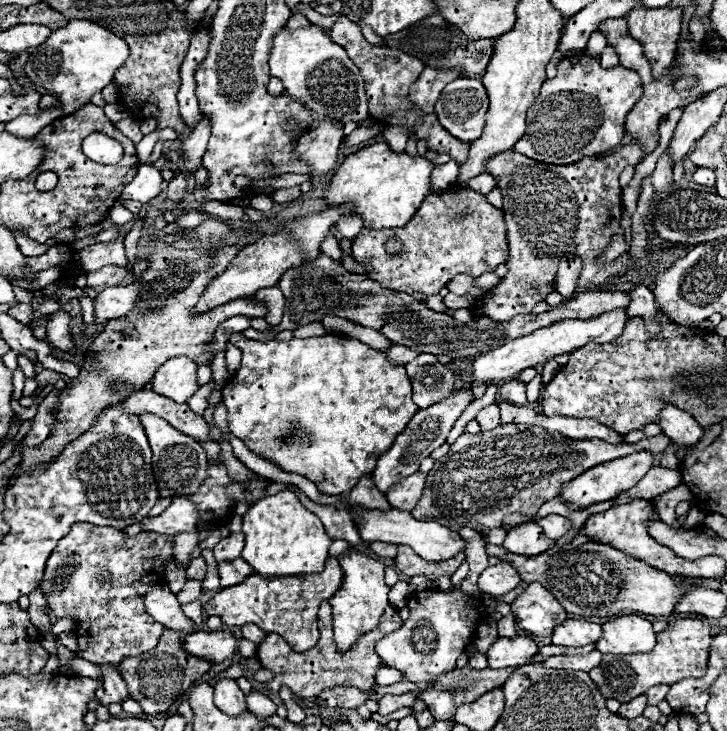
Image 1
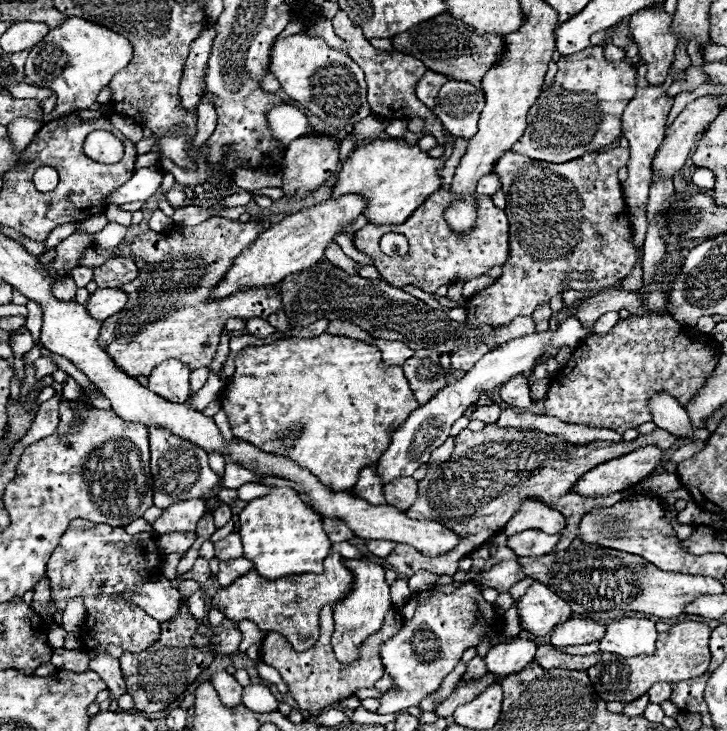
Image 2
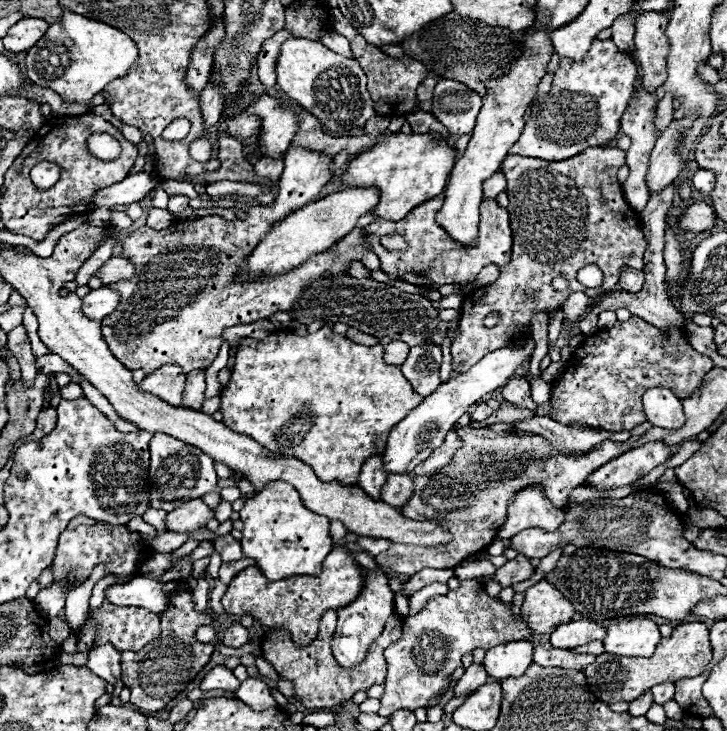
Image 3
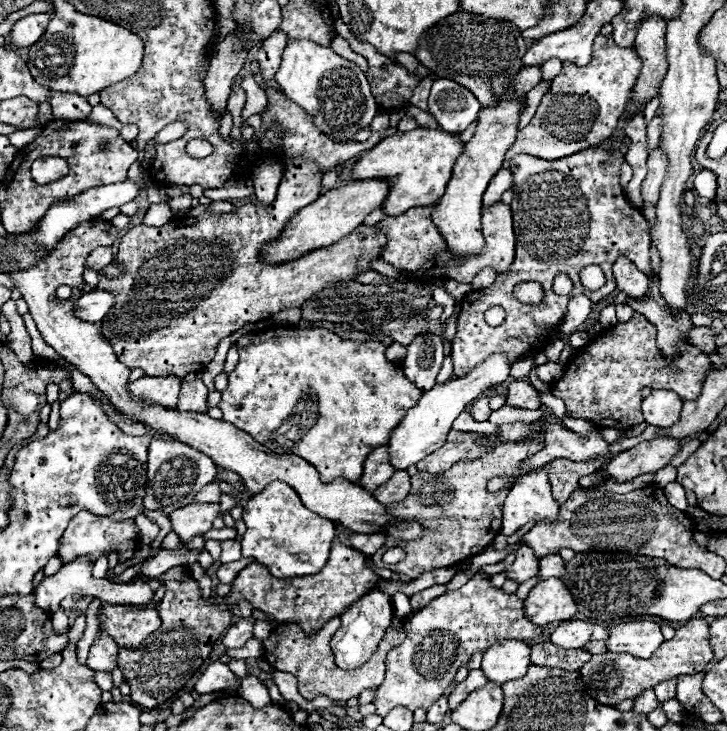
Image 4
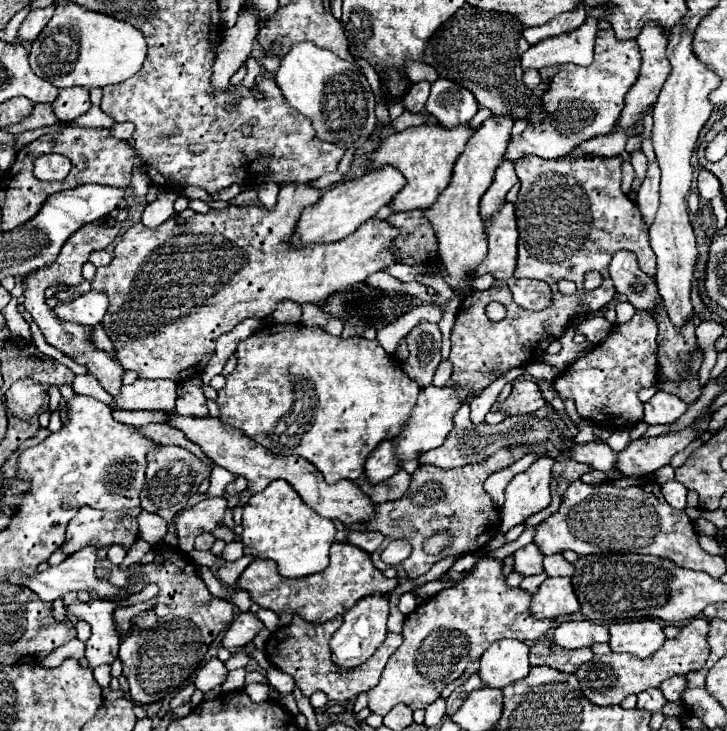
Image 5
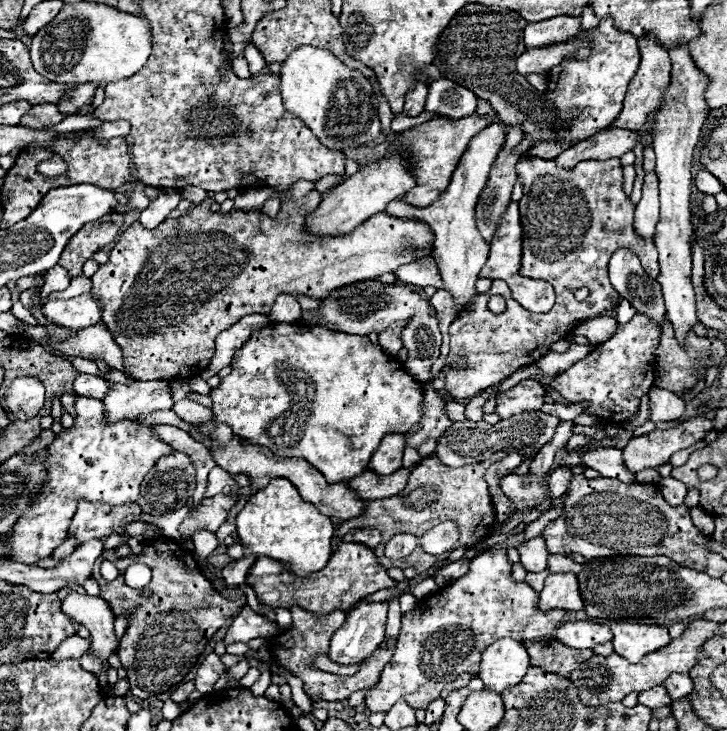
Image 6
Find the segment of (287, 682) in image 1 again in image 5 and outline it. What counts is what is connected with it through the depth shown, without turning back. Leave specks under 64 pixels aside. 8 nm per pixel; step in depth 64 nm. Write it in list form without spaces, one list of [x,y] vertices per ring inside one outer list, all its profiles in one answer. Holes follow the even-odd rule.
[[[338,615],[324,624],[312,624],[312,622],[304,620],[302,616],[294,616],[288,626],[280,626],[278,630],[272,632],[272,636],[266,644],[266,654],[278,670],[294,676],[294,680],[296,680],[296,684],[304,696],[312,696],[316,690],[320,690],[332,702],[344,702],[344,700],[350,700],[352,696],[356,696],[360,692],[372,690],[380,682],[380,674],[382,674],[388,658],[402,644],[402,634],[388,634],[386,640],[382,642],[382,646],[376,650],[376,654],[370,656],[368,662],[364,662],[362,666],[358,666],[356,670],[352,670],[348,674],[338,674],[336,666],[332,664],[328,642],[330,642],[333,633],[342,625],[342,622],[342,615]]]

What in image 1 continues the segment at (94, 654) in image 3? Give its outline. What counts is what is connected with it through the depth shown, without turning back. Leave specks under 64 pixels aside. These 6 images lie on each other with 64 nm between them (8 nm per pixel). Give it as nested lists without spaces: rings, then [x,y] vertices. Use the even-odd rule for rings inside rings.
[[[98,664],[102,678],[104,678],[104,698],[102,704],[114,704],[114,702],[124,702],[128,698],[128,690],[126,690],[126,682],[122,680],[120,672],[116,666],[110,664]]]

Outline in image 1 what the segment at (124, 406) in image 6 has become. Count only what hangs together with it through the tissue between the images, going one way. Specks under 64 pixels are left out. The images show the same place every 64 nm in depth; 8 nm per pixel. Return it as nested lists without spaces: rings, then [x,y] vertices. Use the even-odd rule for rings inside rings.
[[[186,356],[170,358],[156,370],[152,390],[178,404],[184,404],[198,390],[196,364]]]

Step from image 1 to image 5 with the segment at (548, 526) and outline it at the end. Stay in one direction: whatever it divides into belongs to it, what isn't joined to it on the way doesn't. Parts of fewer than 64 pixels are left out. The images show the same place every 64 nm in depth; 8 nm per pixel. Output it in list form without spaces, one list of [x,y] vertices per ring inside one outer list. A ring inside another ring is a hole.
[[[546,452],[526,472],[516,474],[508,482],[504,490],[506,502],[502,506],[498,524],[500,532],[508,532],[550,504],[550,470],[554,462],[556,460]]]

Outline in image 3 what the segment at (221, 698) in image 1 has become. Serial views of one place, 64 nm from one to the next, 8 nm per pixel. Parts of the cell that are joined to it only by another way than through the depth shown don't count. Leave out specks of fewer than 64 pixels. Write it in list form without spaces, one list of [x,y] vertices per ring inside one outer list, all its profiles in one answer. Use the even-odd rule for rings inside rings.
[[[214,666],[204,680],[200,682],[200,690],[224,690],[224,692],[236,692],[240,686],[240,682],[236,680],[236,676],[232,674],[232,670],[228,670],[226,666]]]

